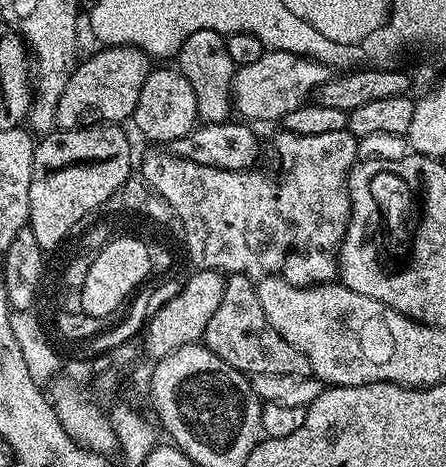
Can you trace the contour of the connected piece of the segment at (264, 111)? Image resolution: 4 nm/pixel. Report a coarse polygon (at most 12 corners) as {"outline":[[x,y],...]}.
{"outline":[[264,51],[236,68],[244,122],[282,122],[333,76],[330,65]]}

